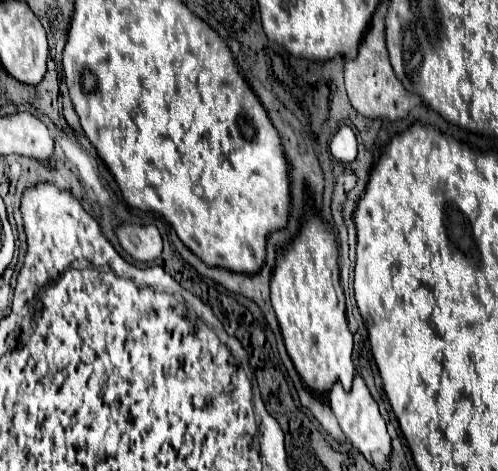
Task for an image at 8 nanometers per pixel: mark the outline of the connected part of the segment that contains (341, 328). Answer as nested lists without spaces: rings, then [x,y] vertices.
[[[315,210],[297,238],[277,256],[277,266],[271,278],[271,304],[279,320],[287,354],[303,384],[315,394],[327,394],[335,382],[341,382],[343,390],[349,392],[355,376],[351,358],[353,334],[349,332],[345,318],[337,240]]]

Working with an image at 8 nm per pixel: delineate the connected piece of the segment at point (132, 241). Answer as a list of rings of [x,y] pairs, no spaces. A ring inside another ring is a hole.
[[[117,224],[115,236],[123,250],[139,262],[155,262],[163,252],[163,240],[159,230],[153,224],[135,226],[135,224]]]

